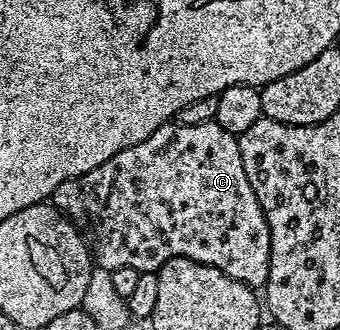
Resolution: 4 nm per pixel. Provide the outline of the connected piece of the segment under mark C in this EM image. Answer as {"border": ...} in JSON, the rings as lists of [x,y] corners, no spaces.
{"border":[[[213,120],[205,124],[167,122],[153,136],[117,152],[93,172],[62,182],[51,193],[49,202],[74,224],[100,270],[137,268],[157,272],[169,260],[188,258],[217,268],[246,286],[266,287],[271,251],[269,224],[249,176],[245,176],[238,137],[225,132]]]}

